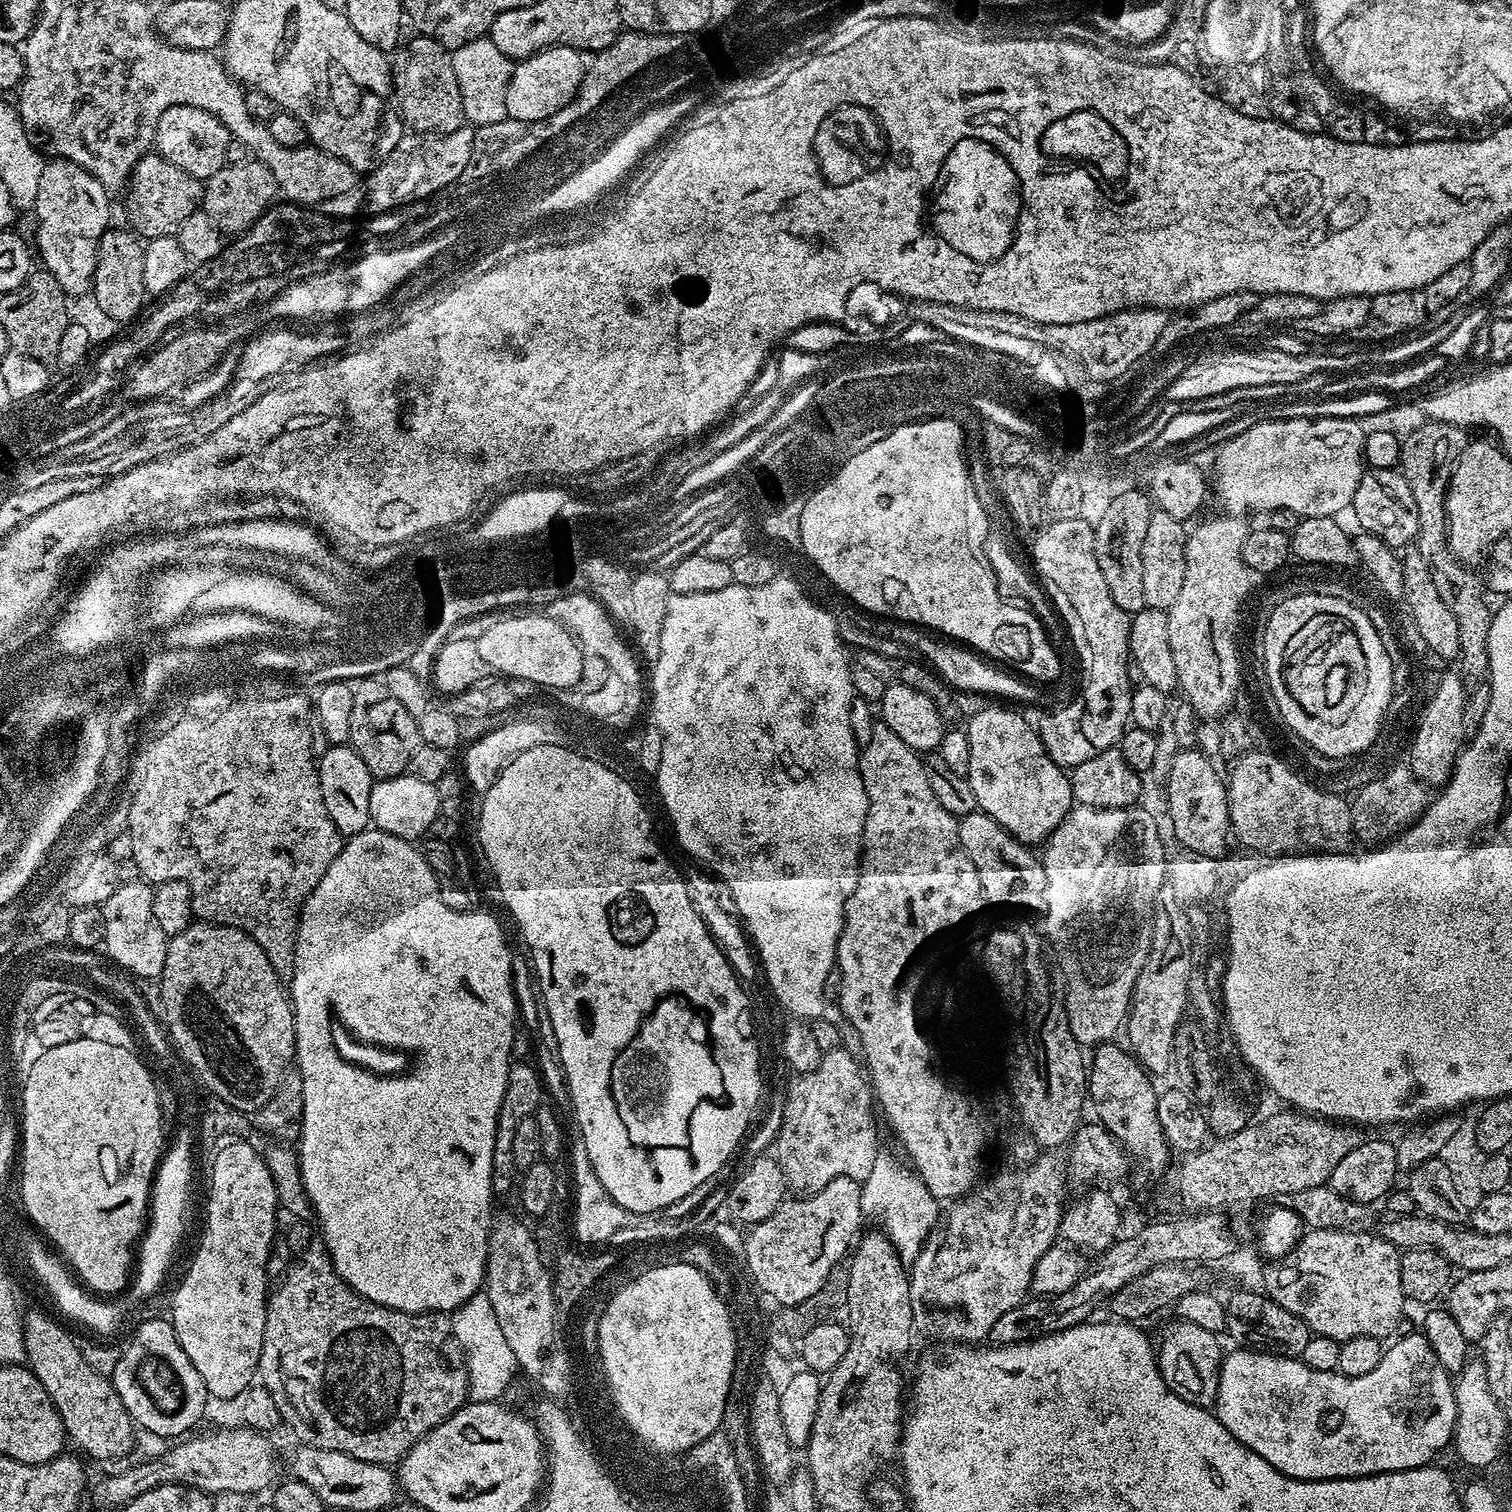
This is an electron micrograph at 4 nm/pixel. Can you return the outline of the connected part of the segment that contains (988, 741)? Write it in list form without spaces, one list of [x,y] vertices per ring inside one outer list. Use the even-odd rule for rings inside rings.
[[[984,708],[974,713],[968,720],[966,731],[970,742],[970,770],[967,778],[970,790],[974,790],[977,809],[990,814],[998,826],[1005,828],[1011,836],[1017,836],[1022,843],[1029,846],[1043,845],[1074,807],[1069,773],[1059,768],[1050,754],[1046,754],[1039,731],[1033,725],[1032,728],[1028,725],[1027,718],[1008,708]]]

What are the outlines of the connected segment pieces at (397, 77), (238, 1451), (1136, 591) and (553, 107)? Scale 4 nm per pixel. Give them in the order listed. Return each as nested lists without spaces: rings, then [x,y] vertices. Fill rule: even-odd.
[[[416,34],[413,37],[413,40],[405,39],[395,53],[397,56],[393,55],[390,60],[394,104],[400,119],[416,134],[443,134],[465,127],[462,94],[454,74],[452,52],[429,36]]]
[[[216,1428],[213,1432],[200,1432],[181,1439],[173,1448],[145,1464],[132,1464],[113,1476],[104,1476],[96,1485],[91,1485],[90,1500],[104,1508],[123,1509],[134,1498],[167,1484],[185,1484],[209,1494],[221,1492],[248,1492],[260,1494],[277,1483],[276,1448],[269,1437],[253,1428]]]
[[[1143,491],[1121,494],[1094,524],[1096,553],[1098,566],[1102,566],[1102,578],[1106,578],[1106,586],[1110,586],[1114,602],[1118,602],[1118,606],[1130,614],[1145,608],[1146,597],[1142,591],[1142,538],[1146,538],[1146,526],[1153,511],[1153,505]]]
[[[558,44],[550,48],[541,48],[533,51],[525,60],[519,61],[513,67],[512,77],[506,86],[506,117],[522,123],[537,123],[548,119],[556,111],[562,110],[576,96],[580,83],[583,80],[586,67],[585,57],[581,49],[571,48],[565,44]]]

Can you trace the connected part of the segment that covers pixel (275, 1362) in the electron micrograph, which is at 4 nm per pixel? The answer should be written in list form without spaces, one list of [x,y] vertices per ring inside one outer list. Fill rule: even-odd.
[[[319,1247],[306,1250],[271,1289],[259,1383],[274,1394],[281,1421],[292,1427],[300,1439],[297,1441],[338,1450],[362,1458],[362,1462],[399,1465],[428,1431],[463,1408],[469,1399],[467,1373],[459,1367],[448,1369],[440,1357],[440,1347],[452,1336],[451,1322],[443,1312],[403,1312],[370,1302],[338,1275],[331,1256]]]

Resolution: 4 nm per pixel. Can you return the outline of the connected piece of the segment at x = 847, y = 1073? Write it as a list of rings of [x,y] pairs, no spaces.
[[[838,1047],[824,1053],[814,1070],[797,1075],[795,1079],[786,1088],[784,1117],[774,1143],[774,1159],[782,1170],[787,1191],[797,1197],[812,1196],[822,1190],[822,1186],[834,1182],[834,1178],[854,1178],[861,1182],[870,1178],[878,1151],[876,1116],[872,1113],[874,1088],[861,1061],[845,1048]]]

